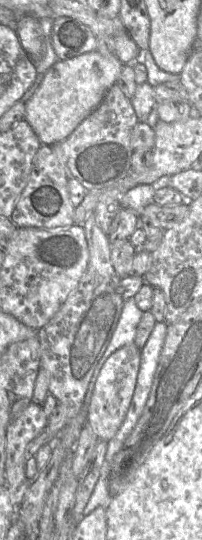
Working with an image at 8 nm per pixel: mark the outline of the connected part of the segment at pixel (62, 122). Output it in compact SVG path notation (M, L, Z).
M97 50L67 60L59 60L44 74L33 96L25 103L24 119L32 127L42 145L53 145L65 140L103 101L107 91L116 83L123 63L117 56L104 56Z

